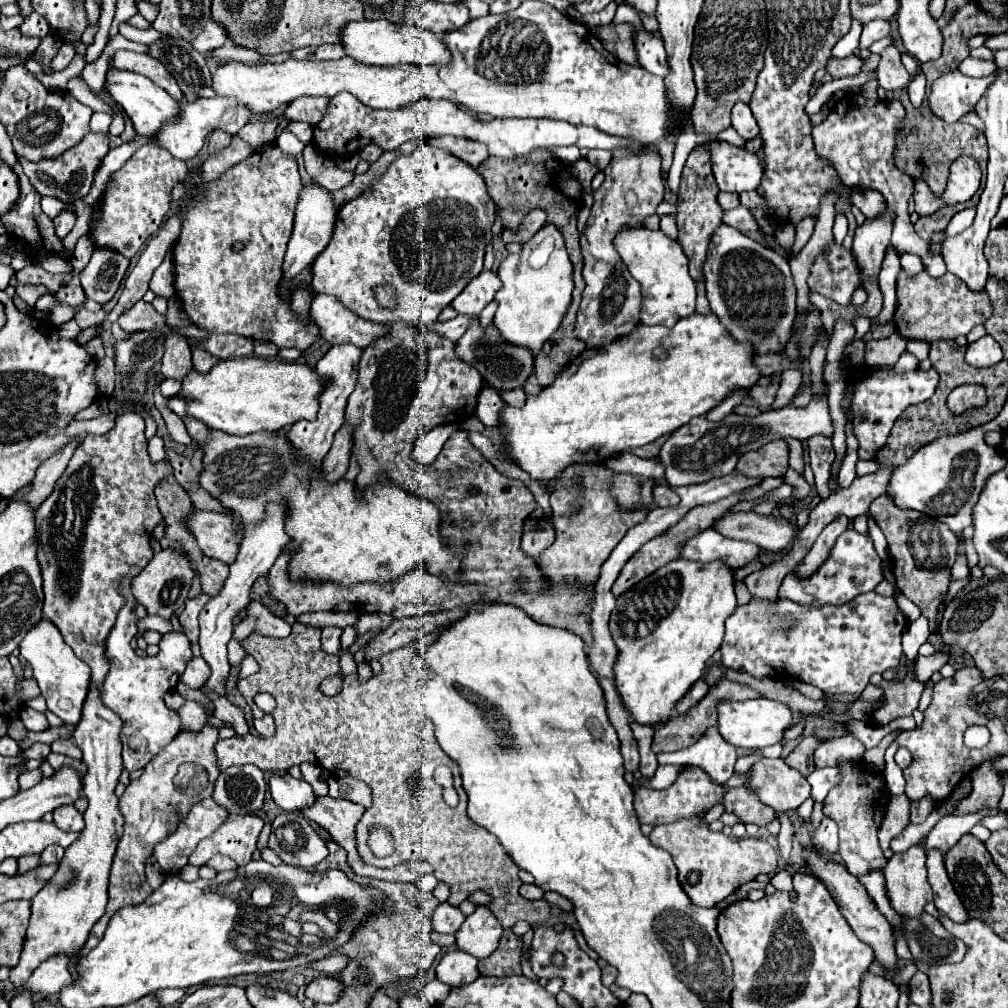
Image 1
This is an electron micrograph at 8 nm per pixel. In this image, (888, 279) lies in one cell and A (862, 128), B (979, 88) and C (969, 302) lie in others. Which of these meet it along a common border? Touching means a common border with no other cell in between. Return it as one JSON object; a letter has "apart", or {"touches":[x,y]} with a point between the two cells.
{"A":{"touches":[895,249]},"B":"apart","C":{"touches":[896,296]}}

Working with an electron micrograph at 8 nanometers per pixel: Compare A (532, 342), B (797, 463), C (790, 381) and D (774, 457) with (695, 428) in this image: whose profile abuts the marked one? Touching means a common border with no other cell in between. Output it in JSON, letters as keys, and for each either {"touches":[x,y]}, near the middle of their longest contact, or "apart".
{"A":"apart","B":{"touches":[793,438]},"C":{"touches":[782,407]},"D":{"touches":[755,450]}}

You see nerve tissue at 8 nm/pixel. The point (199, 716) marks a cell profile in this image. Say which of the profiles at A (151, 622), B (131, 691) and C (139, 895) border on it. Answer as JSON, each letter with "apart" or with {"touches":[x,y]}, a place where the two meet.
{"A":"apart","B":{"touches":[180,720]},"C":{"touches":[192,731]}}

